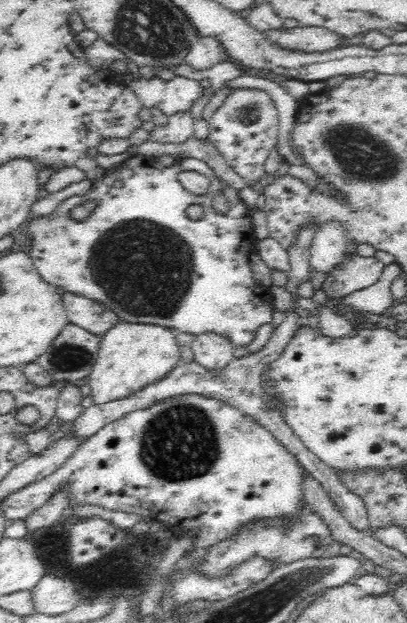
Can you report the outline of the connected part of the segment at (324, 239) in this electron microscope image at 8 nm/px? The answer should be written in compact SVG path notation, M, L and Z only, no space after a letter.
M323 224L314 234L310 248L310 269L317 274L329 274L347 256L347 236L338 224Z

